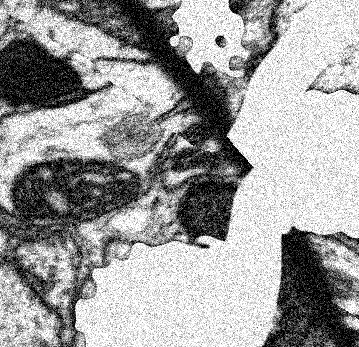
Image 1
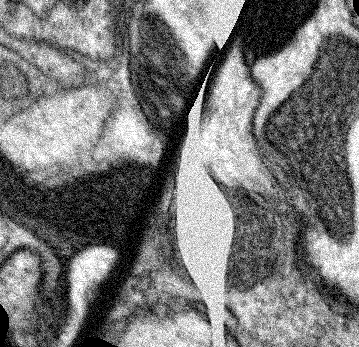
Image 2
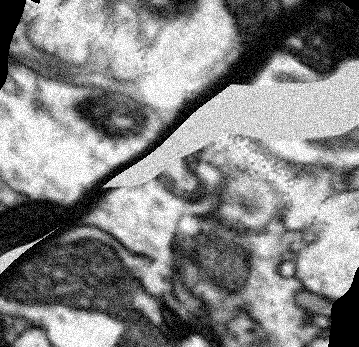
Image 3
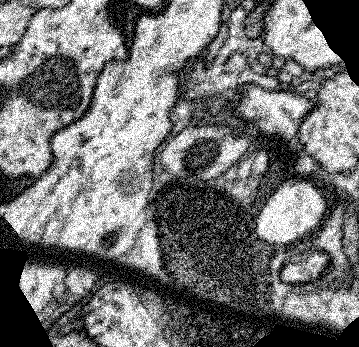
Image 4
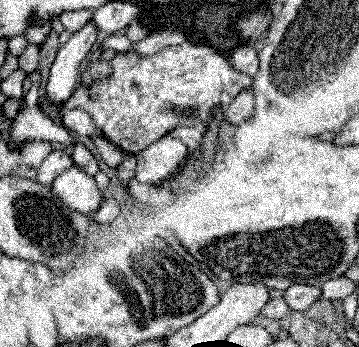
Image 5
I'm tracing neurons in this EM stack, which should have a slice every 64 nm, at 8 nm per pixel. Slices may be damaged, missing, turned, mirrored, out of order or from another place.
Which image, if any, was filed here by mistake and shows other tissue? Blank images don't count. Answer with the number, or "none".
5

